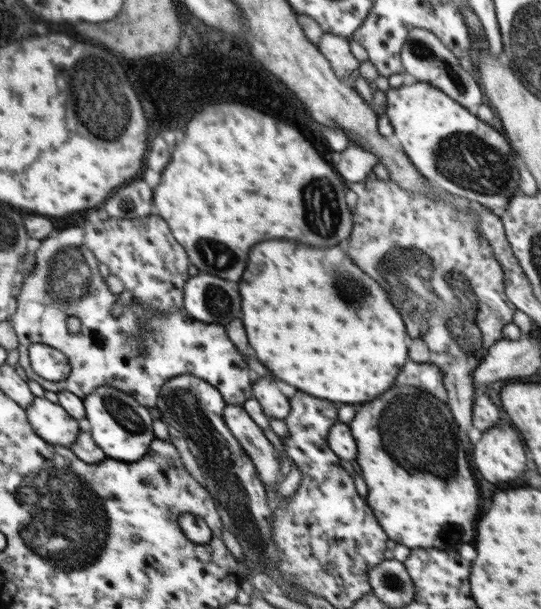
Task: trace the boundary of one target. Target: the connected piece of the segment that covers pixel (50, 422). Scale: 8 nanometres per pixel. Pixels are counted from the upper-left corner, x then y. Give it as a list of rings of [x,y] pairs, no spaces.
[[[35,396],[26,412],[34,432],[53,445],[70,447],[76,442],[84,424],[45,397]]]

